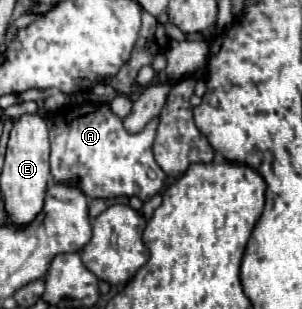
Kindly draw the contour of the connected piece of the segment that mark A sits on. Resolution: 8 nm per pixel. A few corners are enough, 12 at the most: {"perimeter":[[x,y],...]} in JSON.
{"perimeter":[[110,104],[46,114],[56,184],[150,200],[158,118],[130,134]]}

